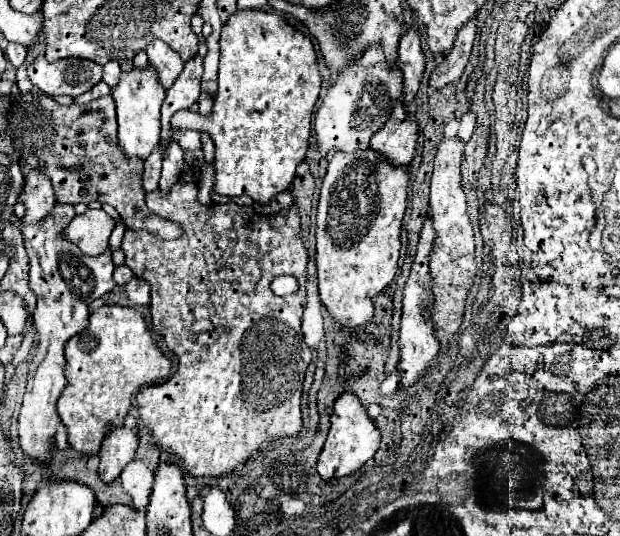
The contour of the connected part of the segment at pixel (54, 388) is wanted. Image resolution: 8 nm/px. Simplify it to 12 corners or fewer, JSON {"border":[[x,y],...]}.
{"border":[[56,203],[22,227],[38,347],[18,415],[20,449],[46,467],[62,419],[64,345],[112,291],[112,257],[62,237]]}

